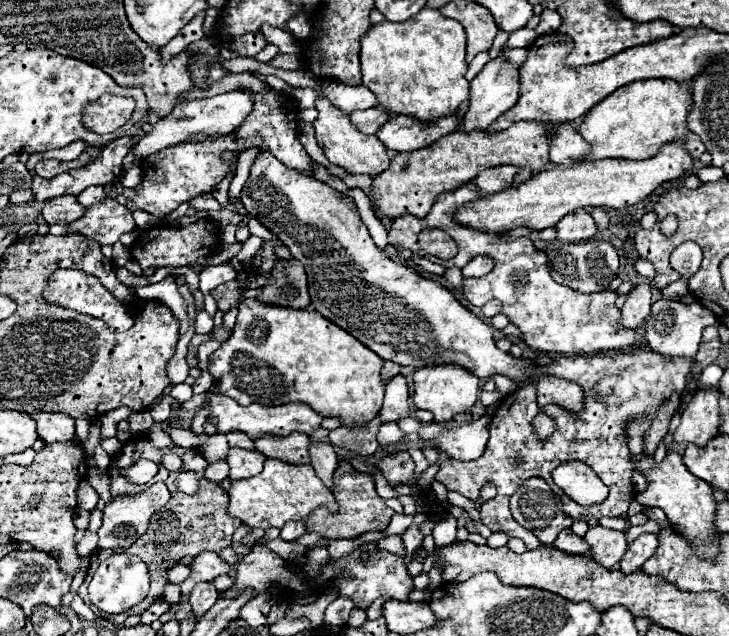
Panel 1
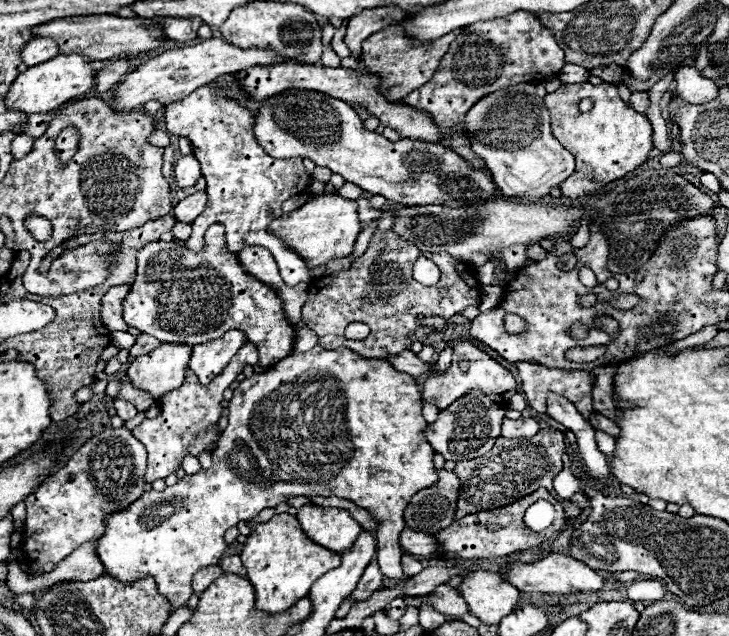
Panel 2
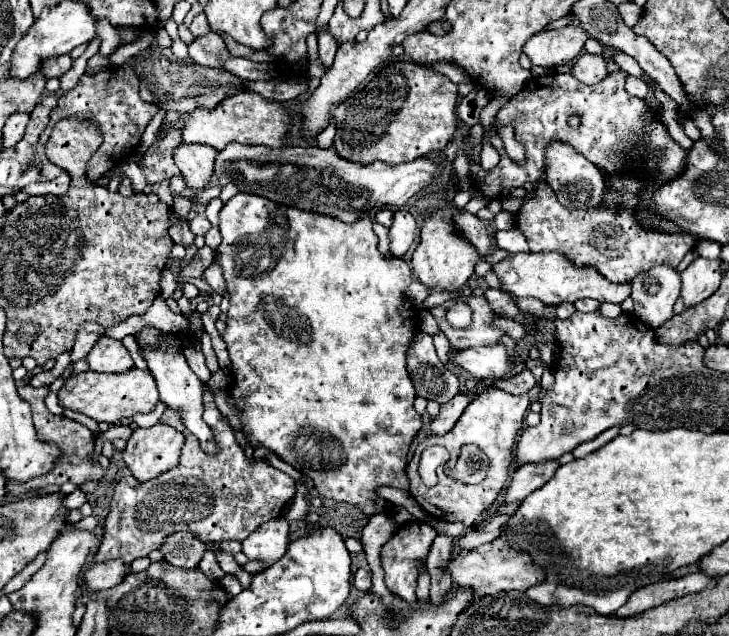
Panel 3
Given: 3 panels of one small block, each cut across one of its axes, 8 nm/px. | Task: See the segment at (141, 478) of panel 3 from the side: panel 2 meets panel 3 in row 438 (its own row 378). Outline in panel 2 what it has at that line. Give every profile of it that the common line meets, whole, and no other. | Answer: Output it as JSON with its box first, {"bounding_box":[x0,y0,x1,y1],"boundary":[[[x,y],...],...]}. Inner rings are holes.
{"bounding_box":[128,344,192,400],"boundary":[[[162,344],[152,354],[138,356],[128,368],[132,386],[148,392],[154,400],[160,400],[170,390],[182,386],[190,350],[192,348],[184,344]]]}

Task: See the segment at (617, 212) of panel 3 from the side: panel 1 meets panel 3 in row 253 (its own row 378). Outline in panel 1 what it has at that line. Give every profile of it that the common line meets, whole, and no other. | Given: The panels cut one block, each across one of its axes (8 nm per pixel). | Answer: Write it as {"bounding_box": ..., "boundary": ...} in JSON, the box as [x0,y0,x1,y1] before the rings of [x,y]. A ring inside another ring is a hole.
{"bounding_box":[434,350,696,550],"boundary":[[[636,350],[630,354],[606,354],[606,356],[594,356],[594,358],[556,358],[548,366],[536,366],[538,376],[542,374],[542,376],[566,378],[582,386],[584,406],[580,414],[572,414],[570,410],[558,404],[544,406],[544,412],[556,420],[556,430],[548,440],[538,440],[536,434],[532,432],[532,418],[536,416],[536,384],[530,382],[522,386],[520,390],[516,390],[514,394],[508,394],[506,398],[502,398],[490,422],[490,440],[484,454],[470,462],[460,462],[454,458],[440,462],[440,470],[434,476],[434,480],[442,482],[448,490],[460,492],[462,496],[470,500],[476,500],[480,488],[492,482],[498,494],[480,506],[482,522],[492,532],[504,532],[510,538],[522,538],[528,550],[540,548],[542,542],[534,534],[530,534],[530,530],[522,528],[512,518],[508,500],[522,486],[524,480],[534,478],[534,476],[544,478],[550,484],[550,488],[562,498],[564,512],[574,520],[590,520],[590,518],[600,520],[604,516],[626,518],[626,510],[636,494],[630,482],[632,472],[634,472],[634,460],[628,448],[626,426],[634,422],[638,416],[650,420],[650,428],[644,434],[644,450],[648,456],[654,456],[660,442],[668,436],[668,426],[682,404],[686,378],[694,366],[696,366],[694,360],[688,360],[688,358],[668,360],[658,352],[646,352],[646,350]],[[518,458],[522,458],[524,462],[516,464]],[[570,460],[586,462],[598,474],[598,478],[610,488],[610,494],[602,504],[580,506],[572,502],[552,482],[552,476],[550,476],[552,470],[560,466],[562,462],[570,462]]]}

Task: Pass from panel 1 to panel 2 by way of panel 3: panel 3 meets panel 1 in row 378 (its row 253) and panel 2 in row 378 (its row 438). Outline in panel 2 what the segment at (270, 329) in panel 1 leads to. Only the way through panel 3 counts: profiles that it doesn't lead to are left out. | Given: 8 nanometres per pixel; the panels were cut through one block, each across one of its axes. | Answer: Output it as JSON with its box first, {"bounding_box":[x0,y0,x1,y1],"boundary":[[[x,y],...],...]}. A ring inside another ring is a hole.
{"bounding_box":[96,346,438,612],"boundary":[[[314,346],[312,350],[308,352],[292,352],[288,358],[280,360],[278,364],[274,364],[272,368],[268,368],[266,372],[262,374],[254,374],[252,378],[240,382],[240,386],[234,390],[234,398],[230,400],[230,406],[228,406],[228,426],[226,430],[220,434],[220,440],[218,440],[218,446],[214,450],[214,460],[212,460],[212,466],[210,470],[200,470],[196,474],[190,474],[190,476],[184,476],[184,480],[176,482],[174,486],[166,486],[166,490],[162,492],[156,492],[156,490],[150,490],[150,492],[144,492],[136,502],[134,506],[128,506],[126,510],[120,510],[120,512],[114,512],[110,516],[104,518],[104,534],[102,538],[98,540],[98,546],[96,546],[96,554],[98,558],[102,560],[104,568],[106,568],[106,574],[120,580],[120,582],[136,582],[136,580],[142,580],[146,576],[152,576],[156,580],[156,586],[158,586],[158,592],[162,596],[166,596],[168,604],[170,604],[170,612],[176,612],[178,608],[186,606],[190,596],[192,596],[192,576],[198,568],[202,566],[208,566],[208,564],[218,564],[222,554],[226,552],[228,544],[224,540],[224,532],[232,526],[236,526],[240,520],[250,520],[254,516],[258,516],[264,508],[274,508],[278,506],[280,502],[286,502],[288,498],[294,498],[294,496],[310,496],[310,494],[320,494],[320,496],[338,496],[338,498],[346,498],[350,502],[354,502],[358,508],[364,508],[368,510],[376,520],[378,520],[378,530],[376,530],[376,542],[378,542],[378,552],[376,552],[376,560],[378,560],[378,566],[380,570],[390,576],[390,578],[396,578],[396,580],[406,580],[402,578],[402,566],[400,566],[400,556],[402,556],[402,550],[398,550],[398,534],[406,528],[404,524],[404,510],[410,502],[410,498],[418,492],[418,490],[424,490],[424,488],[430,488],[438,482],[438,474],[436,474],[436,468],[434,468],[434,448],[426,442],[426,420],[422,418],[422,398],[420,398],[420,386],[414,382],[412,376],[408,374],[402,374],[402,372],[396,372],[388,362],[384,360],[366,360],[366,358],[360,358],[356,356],[354,352],[346,350],[346,348],[338,348],[338,350],[326,350],[326,348],[320,348],[320,346]],[[342,406],[346,406],[346,426],[342,426]]]}

